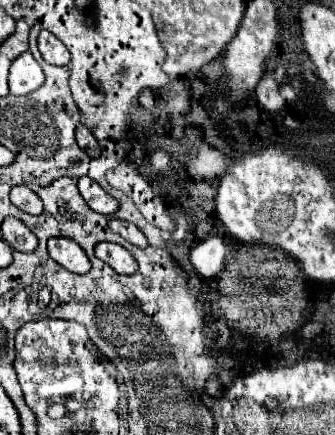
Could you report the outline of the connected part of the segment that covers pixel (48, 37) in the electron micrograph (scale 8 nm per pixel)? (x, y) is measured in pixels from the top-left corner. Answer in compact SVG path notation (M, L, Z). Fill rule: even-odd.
M40 30L40 34L38 34L38 48L40 48L42 58L48 64L66 66L70 62L68 48L52 32L48 32L48 30Z

